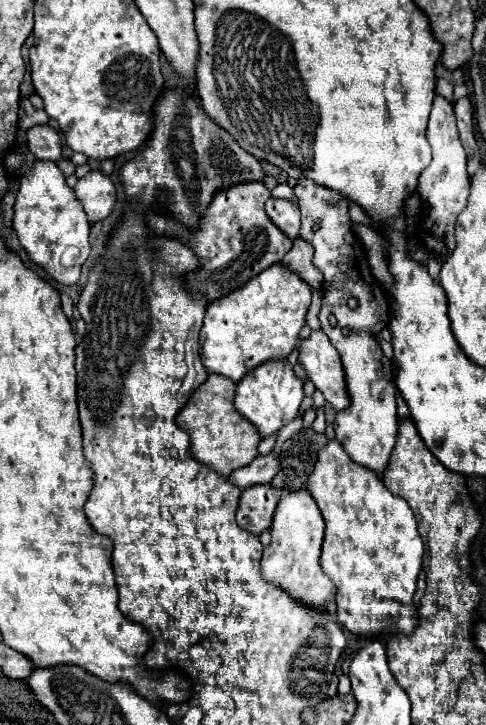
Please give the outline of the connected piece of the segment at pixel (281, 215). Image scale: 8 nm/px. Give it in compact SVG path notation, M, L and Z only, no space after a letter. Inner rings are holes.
M269 199L265 203L265 211L269 219L289 237L297 239L299 237L299 211L293 207L291 201L281 201L281 199Z

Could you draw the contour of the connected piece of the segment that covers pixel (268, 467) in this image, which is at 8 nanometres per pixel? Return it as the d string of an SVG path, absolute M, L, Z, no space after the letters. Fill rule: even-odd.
M269 453L265 457L255 457L253 463L245 465L241 469L235 469L227 479L233 485L237 485L239 489L263 485L263 483L269 483L273 479L273 475L277 473L277 463L279 463L279 459L273 453Z

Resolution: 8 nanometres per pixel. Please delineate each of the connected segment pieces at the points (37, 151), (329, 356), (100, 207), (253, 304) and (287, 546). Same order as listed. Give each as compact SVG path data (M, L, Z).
M35 125L25 131L29 151L37 159L59 161L61 159L61 139L59 133L49 125Z
M321 329L311 331L311 335L299 343L297 351L301 367L307 371L307 377L313 381L313 385L325 395L327 403L331 403L335 411L345 409L349 405L345 373L339 353L327 335Z
M95 169L81 177L75 185L75 193L83 203L89 223L105 219L111 213L117 199L117 191L111 177L105 175L101 169Z
M269 267L269 271L263 271L257 275L257 279L251 279L241 287L241 291L233 291L229 299L221 299L221 303L211 303L205 313L201 337L201 363L209 373L223 375L231 379L233 383L239 383L251 369L271 361L271 359L287 359L287 355L297 347L299 343L299 331L305 325L305 313L311 305L311 289L305 281L297 279L293 271L285 271L285 267Z
M307 491L285 495L275 511L271 525L271 543L263 551L261 573L267 581L289 593L295 601L305 605L313 615L327 615L325 605L335 599L335 585L319 567L321 543L323 543L323 517L317 503Z

